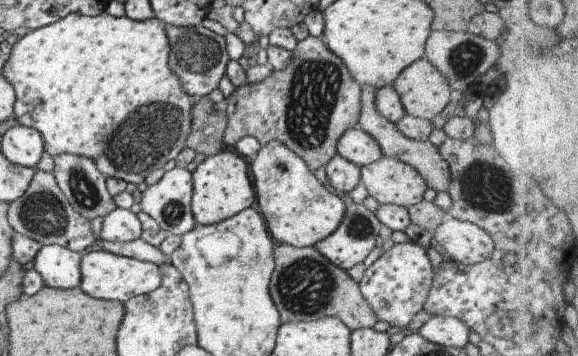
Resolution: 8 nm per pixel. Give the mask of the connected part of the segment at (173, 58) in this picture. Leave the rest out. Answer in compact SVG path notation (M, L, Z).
M163 22L162 25L171 46L168 65L186 88L185 92L195 99L209 96L212 90L218 88L219 81L226 74L228 62L231 60L226 49L225 36L218 35L202 25L178 28L171 28Z

